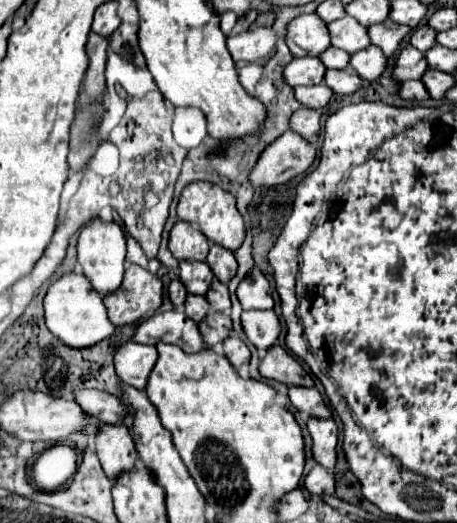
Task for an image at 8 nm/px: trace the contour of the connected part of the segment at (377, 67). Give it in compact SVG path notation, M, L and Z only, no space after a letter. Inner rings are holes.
M369 46L365 50L359 50L351 56L351 68L363 76L363 80L377 80L385 68L387 68L387 58L383 56L383 52L379 52L379 48Z

